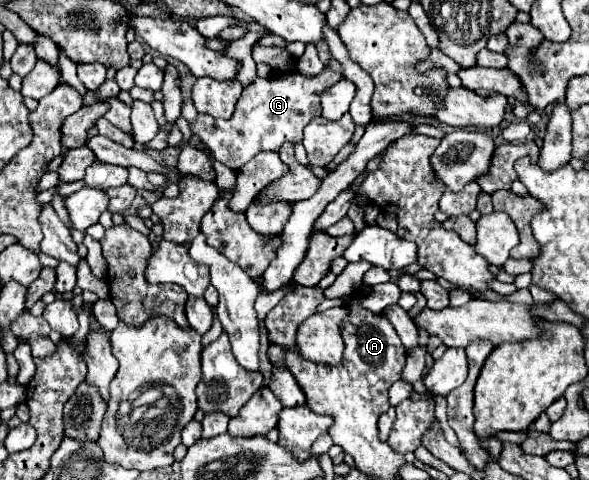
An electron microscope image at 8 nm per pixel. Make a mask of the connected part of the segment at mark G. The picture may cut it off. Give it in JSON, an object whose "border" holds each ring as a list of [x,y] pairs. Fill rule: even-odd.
{"border":[[[325,67],[315,77],[305,77],[299,71],[291,71],[281,77],[255,79],[245,87],[245,101],[237,101],[231,119],[213,119],[211,115],[197,115],[191,123],[193,135],[201,141],[201,151],[207,149],[219,163],[233,171],[239,171],[261,151],[279,151],[285,141],[299,143],[303,139],[303,127],[321,115],[319,95],[337,83],[343,75]]]}

